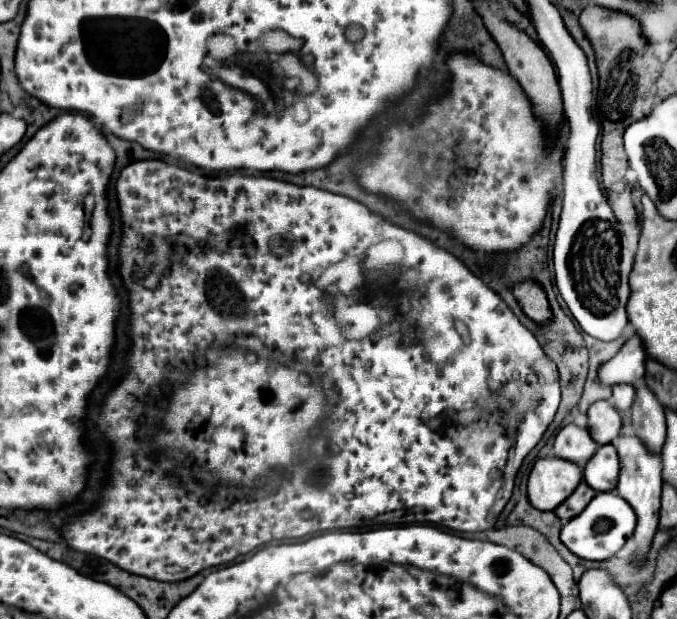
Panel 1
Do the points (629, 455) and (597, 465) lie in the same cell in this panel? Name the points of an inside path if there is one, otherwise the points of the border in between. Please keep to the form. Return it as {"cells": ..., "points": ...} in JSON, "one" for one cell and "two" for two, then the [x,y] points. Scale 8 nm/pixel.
{"cells":"two","points":[[614,443],[615,447],[617,448],[617,453],[619,456],[619,478],[615,491]]}

